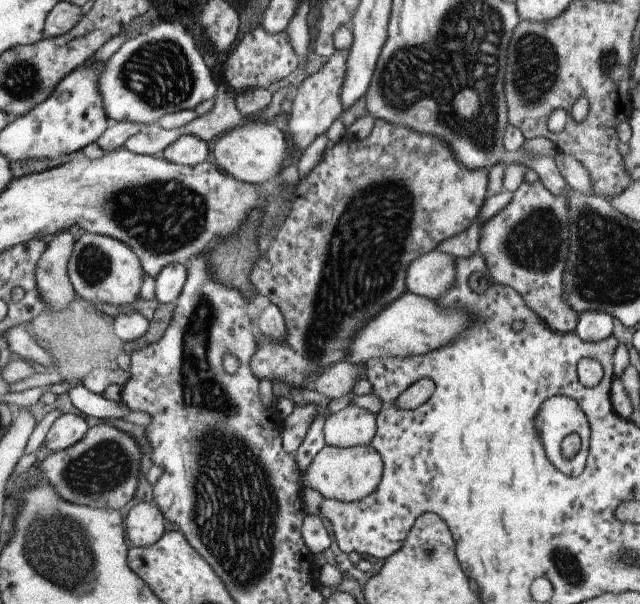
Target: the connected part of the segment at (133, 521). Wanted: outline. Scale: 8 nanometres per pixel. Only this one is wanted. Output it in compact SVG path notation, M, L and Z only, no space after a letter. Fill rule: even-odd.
M139 502L125 516L124 536L129 546L148 547L157 542L163 530L164 516L150 502Z

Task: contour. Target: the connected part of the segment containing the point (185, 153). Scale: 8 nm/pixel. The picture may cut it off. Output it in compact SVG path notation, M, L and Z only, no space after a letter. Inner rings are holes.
M192 134L179 135L165 150L160 158L180 165L195 166L207 158L209 150L204 140Z

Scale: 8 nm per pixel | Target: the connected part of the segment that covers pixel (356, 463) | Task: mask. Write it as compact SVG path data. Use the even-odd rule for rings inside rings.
M324 444L309 466L299 474L298 482L301 490L317 491L323 499L353 502L364 499L377 488L382 477L382 470L381 457L370 444L354 447L330 447Z

